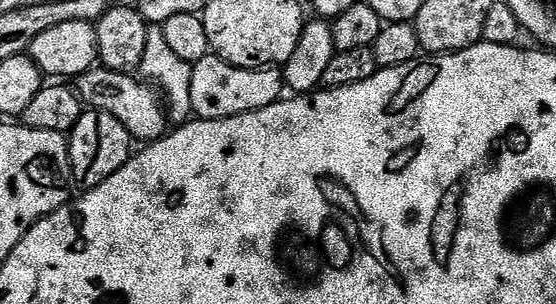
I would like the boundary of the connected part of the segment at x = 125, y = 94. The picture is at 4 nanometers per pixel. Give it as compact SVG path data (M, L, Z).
M94 66L82 76L76 77L75 87L78 96L90 109L115 114L115 118L127 126L134 141L152 142L166 135L167 109L163 97L154 85L144 79L128 72L112 72L109 68Z

